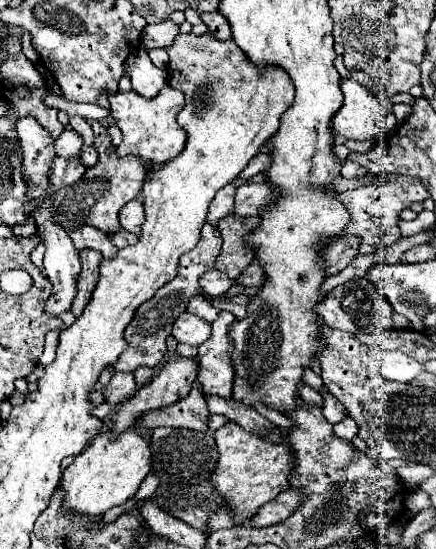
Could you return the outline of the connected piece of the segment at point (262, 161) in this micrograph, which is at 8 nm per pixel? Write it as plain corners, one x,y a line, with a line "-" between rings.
267,151
267,153
257,153
257,155
249,161
249,165
239,173
239,177
251,179
251,177
255,177
257,173
269,169
269,165
271,165
271,153
269,153
269,151

